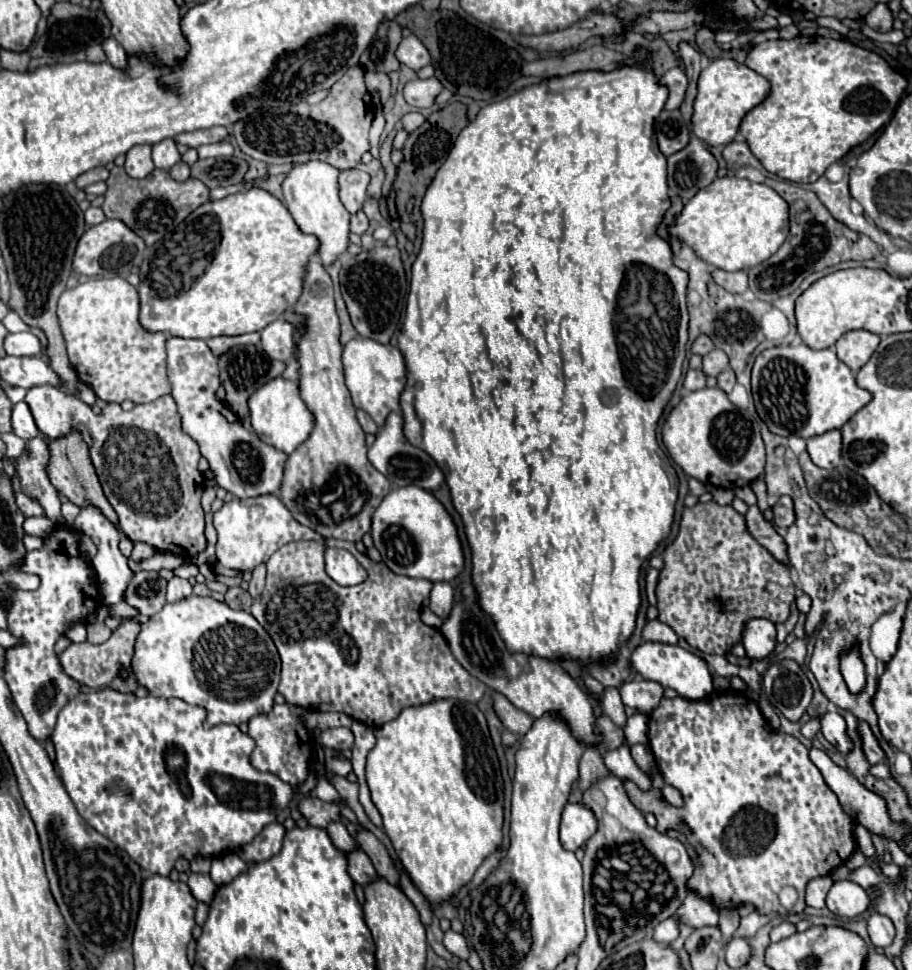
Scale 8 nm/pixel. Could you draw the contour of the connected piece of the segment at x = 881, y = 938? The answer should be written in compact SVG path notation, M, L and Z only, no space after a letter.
M872 913L868 917L868 935L874 943L874 947L888 947L892 941L894 941L894 925L892 921L886 917L886 915L880 915L880 913Z

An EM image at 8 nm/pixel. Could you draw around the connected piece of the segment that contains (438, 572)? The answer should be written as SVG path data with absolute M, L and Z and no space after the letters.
M408 485L408 487L398 487L392 489L382 503L378 505L374 519L372 519L372 537L374 537L374 545L376 549L382 553L382 561L388 565L388 569L392 569L394 573L400 575L408 575L408 577L420 577L420 579L428 579L432 583L436 581L454 581L462 569L464 569L464 553L462 553L462 543L458 539L458 529L452 521L452 517L448 515L448 511L444 509L444 505L426 489L420 489L416 485Z

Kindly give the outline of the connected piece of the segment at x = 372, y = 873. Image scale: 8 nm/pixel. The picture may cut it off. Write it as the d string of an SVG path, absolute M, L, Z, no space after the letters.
M354 849L348 853L348 875L360 885L376 879L376 869L362 849Z

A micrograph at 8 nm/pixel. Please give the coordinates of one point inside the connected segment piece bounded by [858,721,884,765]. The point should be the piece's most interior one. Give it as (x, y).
(872, 752)

